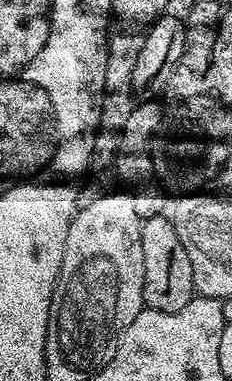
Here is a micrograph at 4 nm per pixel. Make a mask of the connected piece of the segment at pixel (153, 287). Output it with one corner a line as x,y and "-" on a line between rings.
171,216
145,217
142,221
142,267
144,268
144,304
154,311
182,311
196,293
194,267
190,267
190,255
174,231

